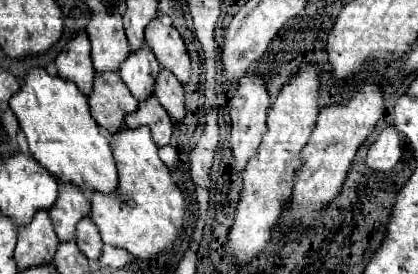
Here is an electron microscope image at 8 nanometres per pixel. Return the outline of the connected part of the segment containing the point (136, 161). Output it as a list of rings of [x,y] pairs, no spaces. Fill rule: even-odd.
[[[121,126],[111,136],[111,150],[119,174],[119,190],[115,194],[93,192],[89,218],[99,228],[105,244],[125,248],[137,258],[153,258],[161,250],[169,250],[183,224],[185,200],[177,184],[169,176],[169,168],[157,156],[157,146],[151,140],[149,128],[127,128]],[[123,196],[133,200],[129,206]]]

